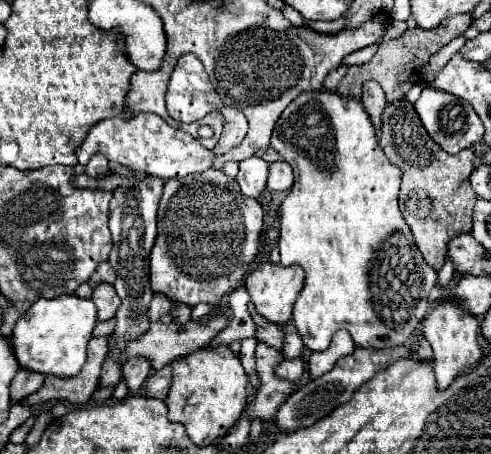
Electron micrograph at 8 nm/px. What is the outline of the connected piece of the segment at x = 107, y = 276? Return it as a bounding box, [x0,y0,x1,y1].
[88,262,114,288]

